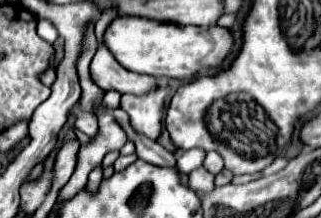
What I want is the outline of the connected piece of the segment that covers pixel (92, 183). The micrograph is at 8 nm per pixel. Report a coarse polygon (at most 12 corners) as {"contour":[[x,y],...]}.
{"contour":[[100,165],[90,173],[86,191],[98,193],[102,183]]}

